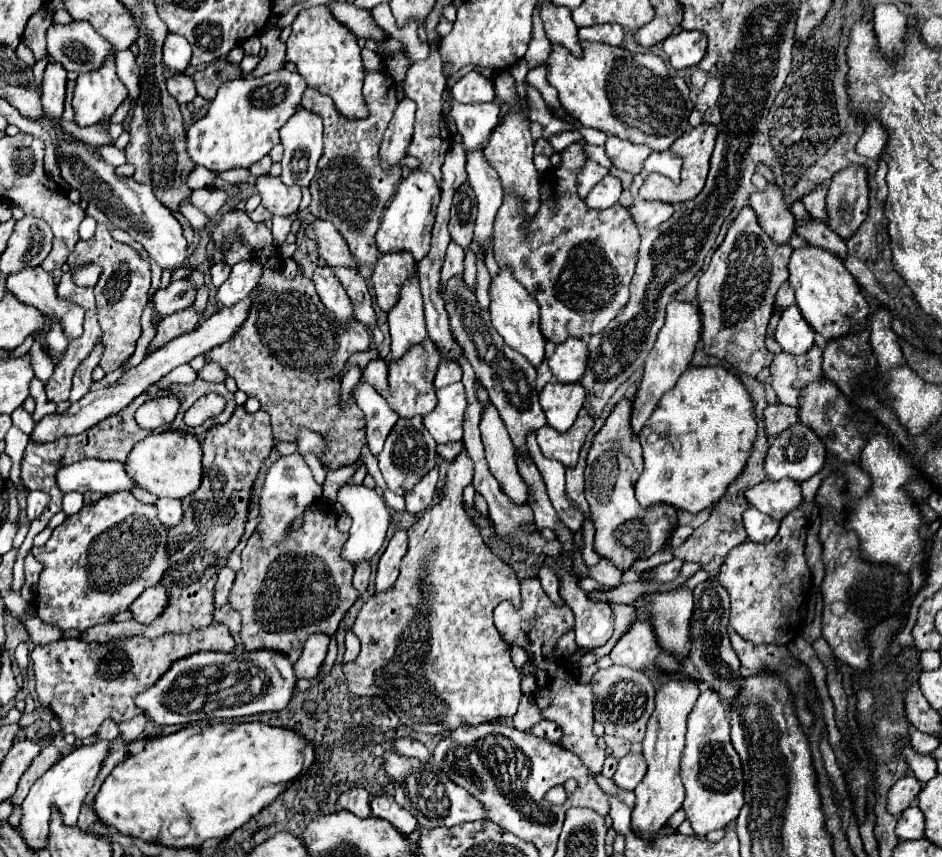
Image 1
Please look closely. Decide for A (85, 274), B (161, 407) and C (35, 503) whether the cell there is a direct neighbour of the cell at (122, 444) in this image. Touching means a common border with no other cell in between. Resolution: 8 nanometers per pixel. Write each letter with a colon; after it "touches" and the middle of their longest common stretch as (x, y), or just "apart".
A: apart
B: touches (137, 422)
C: touches (47, 502)

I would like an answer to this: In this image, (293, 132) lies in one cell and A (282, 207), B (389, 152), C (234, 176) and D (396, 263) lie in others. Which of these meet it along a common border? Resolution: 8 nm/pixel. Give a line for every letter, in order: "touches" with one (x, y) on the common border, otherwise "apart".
A: touches (288, 185)
B: apart
C: apart
D: apart

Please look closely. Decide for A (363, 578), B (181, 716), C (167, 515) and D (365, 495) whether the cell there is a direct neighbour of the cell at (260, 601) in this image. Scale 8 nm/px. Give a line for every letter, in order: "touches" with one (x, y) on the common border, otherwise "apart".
A: touches (352, 582)
B: touches (272, 650)
C: apart
D: touches (341, 550)

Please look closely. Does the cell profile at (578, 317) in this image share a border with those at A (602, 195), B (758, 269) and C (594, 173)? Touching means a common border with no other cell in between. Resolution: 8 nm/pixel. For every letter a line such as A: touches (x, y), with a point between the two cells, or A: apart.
A: touches (597, 209)
B: apart
C: touches (576, 177)

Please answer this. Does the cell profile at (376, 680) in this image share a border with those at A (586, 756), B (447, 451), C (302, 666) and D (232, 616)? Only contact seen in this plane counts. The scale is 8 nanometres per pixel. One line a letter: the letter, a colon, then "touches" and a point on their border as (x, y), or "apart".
A: touches (514, 605)
B: touches (458, 455)
C: apart
D: apart

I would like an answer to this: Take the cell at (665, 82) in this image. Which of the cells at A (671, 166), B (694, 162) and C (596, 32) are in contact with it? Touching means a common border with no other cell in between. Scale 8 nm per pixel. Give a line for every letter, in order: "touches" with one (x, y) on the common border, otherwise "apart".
A: touches (661, 151)
B: touches (678, 137)
C: touches (596, 42)

